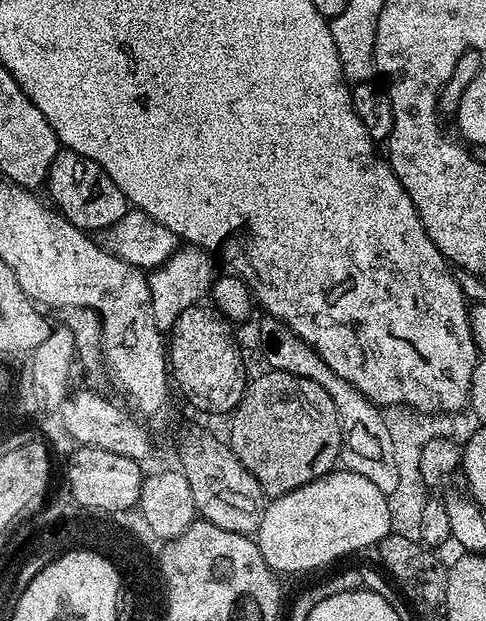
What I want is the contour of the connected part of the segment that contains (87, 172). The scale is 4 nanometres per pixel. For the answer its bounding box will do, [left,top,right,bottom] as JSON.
[46,148,129,231]

